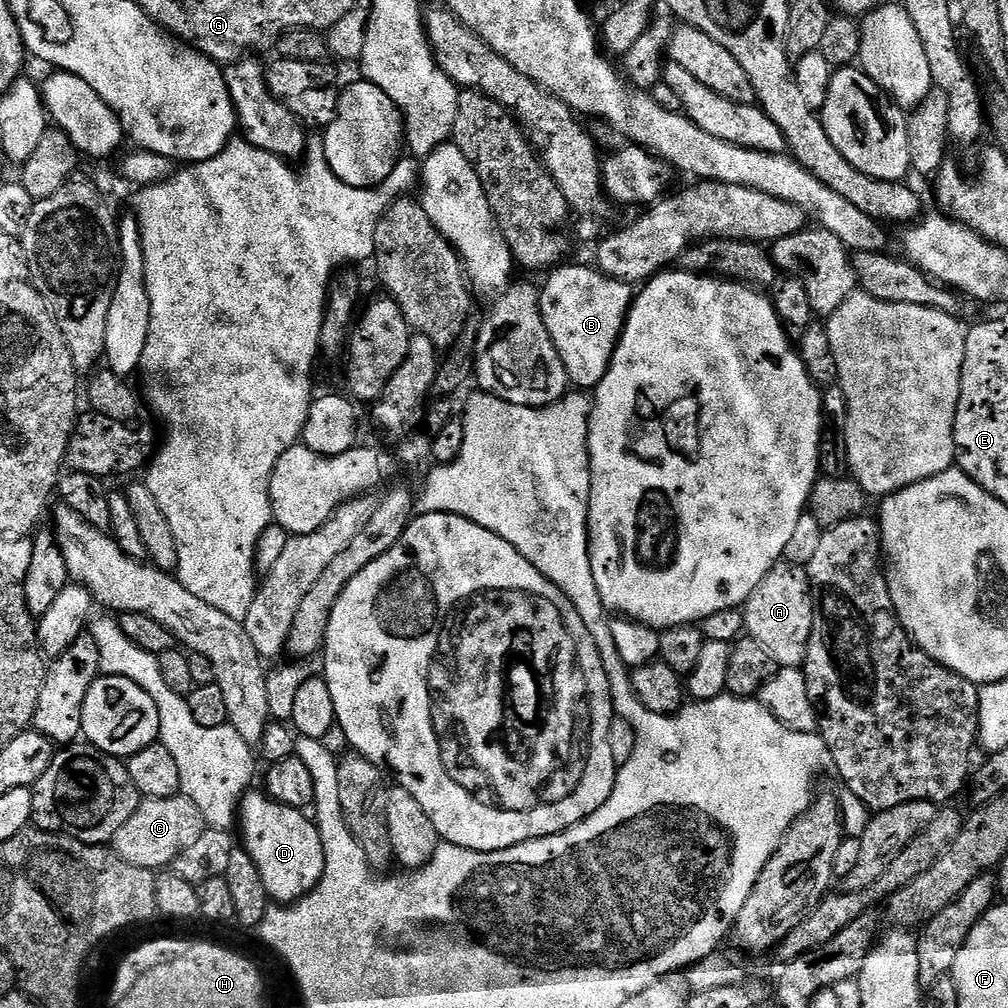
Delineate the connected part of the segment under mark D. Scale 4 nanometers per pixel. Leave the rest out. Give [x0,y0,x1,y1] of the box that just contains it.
[238,791,324,904]

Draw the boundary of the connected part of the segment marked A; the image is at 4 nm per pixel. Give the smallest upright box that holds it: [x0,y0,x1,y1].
[742,562,818,668]

